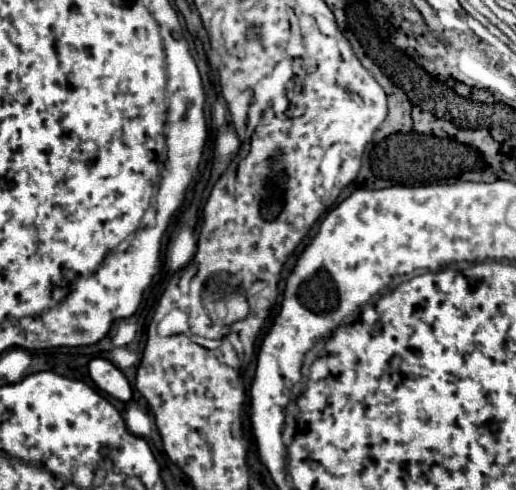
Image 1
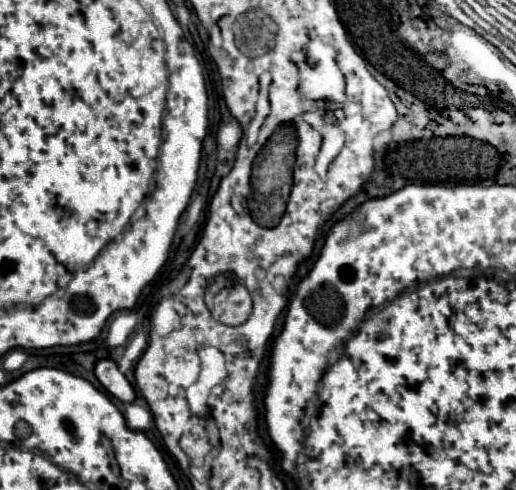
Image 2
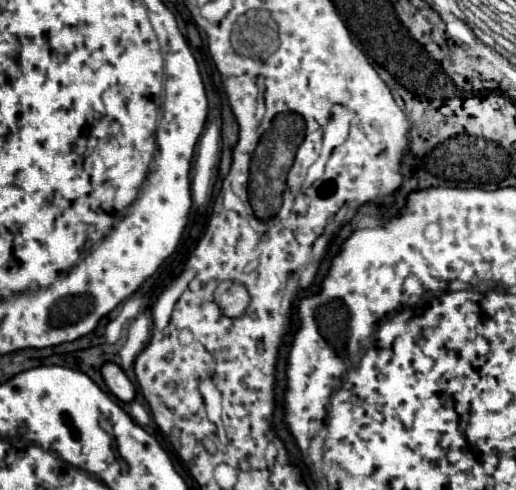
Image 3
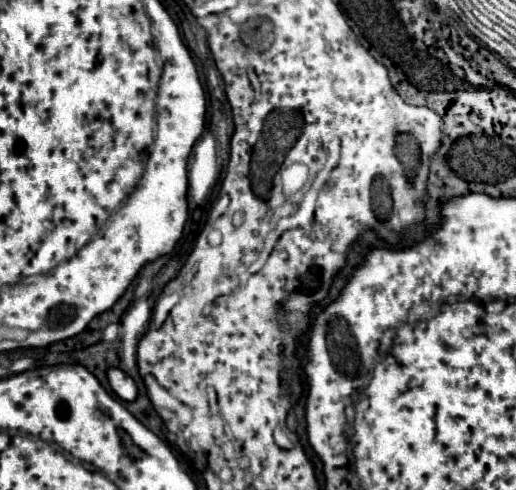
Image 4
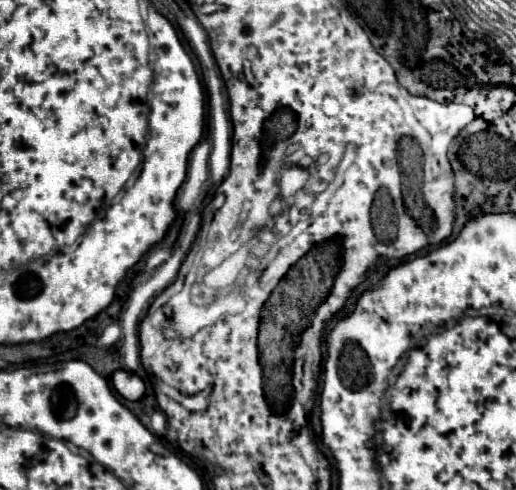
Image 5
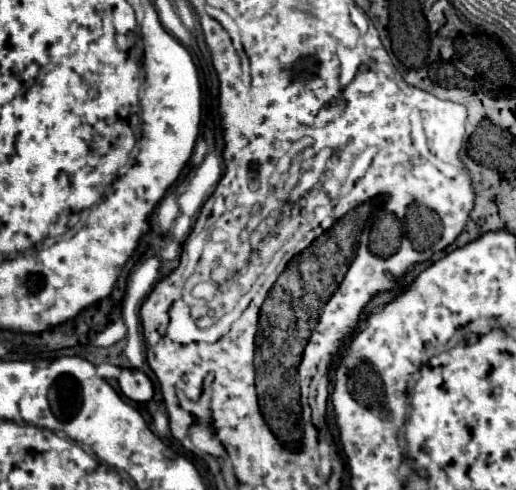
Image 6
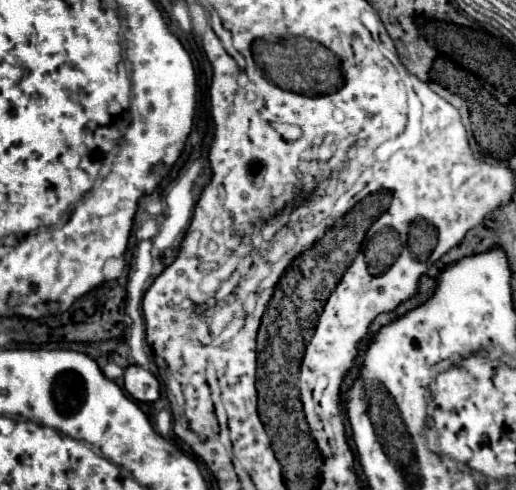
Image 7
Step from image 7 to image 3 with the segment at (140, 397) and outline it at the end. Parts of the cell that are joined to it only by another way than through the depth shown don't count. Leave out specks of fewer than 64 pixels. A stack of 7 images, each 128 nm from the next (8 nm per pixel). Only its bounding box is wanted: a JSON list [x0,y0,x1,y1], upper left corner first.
[102,362,134,402]

